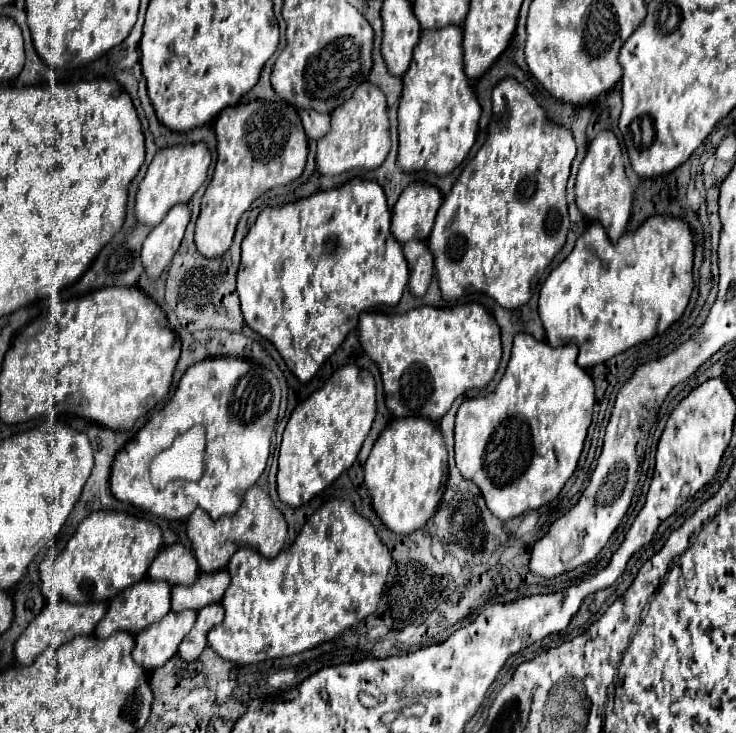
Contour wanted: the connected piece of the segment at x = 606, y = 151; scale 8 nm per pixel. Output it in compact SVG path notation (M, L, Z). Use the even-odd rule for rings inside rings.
M603 130L591 140L587 148L587 156L579 166L579 174L575 182L575 202L583 216L601 222L609 240L617 242L621 238L621 234L627 228L629 216L631 216L633 194L631 194L631 186L625 176L621 144L611 130Z

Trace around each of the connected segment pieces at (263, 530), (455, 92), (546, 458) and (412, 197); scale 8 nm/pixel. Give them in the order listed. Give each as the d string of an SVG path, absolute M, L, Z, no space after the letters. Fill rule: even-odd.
M255 484L253 488L249 488L249 492L243 498L241 508L233 516L225 516L221 520L211 520L211 516L207 512L195 510L191 514L191 518L187 520L187 538L191 540L193 554L199 562L199 570L201 572L217 572L227 566L233 550L241 548L241 544L257 550L265 558L277 556L287 538L287 522L285 522L283 514L273 506L269 492L265 488L261 488L259 484ZM227 542L231 542L233 546L221 548L221 546L227 546Z
M449 26L421 32L413 60L403 76L405 92L399 104L397 164L403 172L451 174L469 154L481 118L481 106L461 64L461 28Z
M517 334L515 336L515 342L513 342L513 352L511 352L511 360L507 364L507 370L499 382L499 386L493 390L493 394L487 394L487 396L481 396L481 398L469 398L469 400L463 400L463 404L459 406L457 410L457 418L455 418L455 462L457 462L457 468L459 472L475 482L481 492L483 492L483 498L487 502L487 508L499 518L499 520L509 520L509 518L517 518L521 514L525 514L527 510L537 510L541 508L543 504L555 500L561 492L561 488L565 486L565 482L571 478L571 474L575 472L577 468L577 460L581 456L581 450L583 450L583 444L585 444L585 438L587 438L587 428L591 424L591 416L593 416L593 406L595 406L595 384L593 384L593 378L587 370L579 368L577 366L577 346L575 344L565 344L561 348L551 348L547 342L539 342L535 340L531 334Z
M413 182L399 196L393 206L391 234L399 244L409 240L427 240L433 230L437 210L441 206L441 192L435 186Z

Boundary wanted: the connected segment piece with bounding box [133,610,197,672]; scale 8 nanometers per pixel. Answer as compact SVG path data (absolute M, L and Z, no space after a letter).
M193 610L169 612L163 620L139 632L135 636L133 660L149 672L165 664L177 652L181 640L193 628L195 618L197 618L197 612Z

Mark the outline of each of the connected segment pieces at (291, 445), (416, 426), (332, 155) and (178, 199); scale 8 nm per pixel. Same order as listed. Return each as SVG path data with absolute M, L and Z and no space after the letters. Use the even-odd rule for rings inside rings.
M343 366L329 382L299 404L283 432L277 470L279 498L299 508L347 470L361 450L375 418L375 380L359 366Z
M427 418L393 420L365 462L365 486L383 524L395 534L411 534L427 524L447 486L447 448L435 422Z
M361 84L357 92L349 100L345 100L343 108L335 108L331 114L331 130L329 134L317 142L317 168L323 176L339 176L343 172L363 168L373 170L383 164L387 158L391 140L389 140L389 118L387 118L387 102L383 92L375 84Z
M203 142L159 150L153 162L149 164L145 178L139 182L139 190L135 194L135 208L133 208L135 218L151 228L157 226L175 204L187 204L191 200L191 196L205 182L209 164L211 164L211 154L207 144Z

